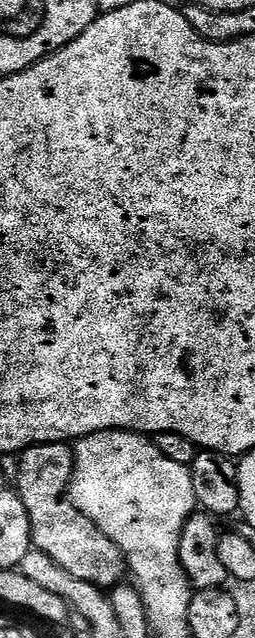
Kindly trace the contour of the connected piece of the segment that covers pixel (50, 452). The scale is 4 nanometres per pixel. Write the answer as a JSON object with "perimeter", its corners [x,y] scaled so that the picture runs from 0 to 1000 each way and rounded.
{"perimeter":[[[271,694],[149,696],[82,710],[86,735],[63,746],[71,776],[110,799],[118,813],[118,845],[220,887],[267,893],[329,912],[361,912],[376,920],[427,925],[459,922],[498,908],[494,871],[463,861],[455,850],[408,837],[322,804],[318,795],[275,784],[243,784],[275,765],[275,751],[298,746],[298,708]]]}

